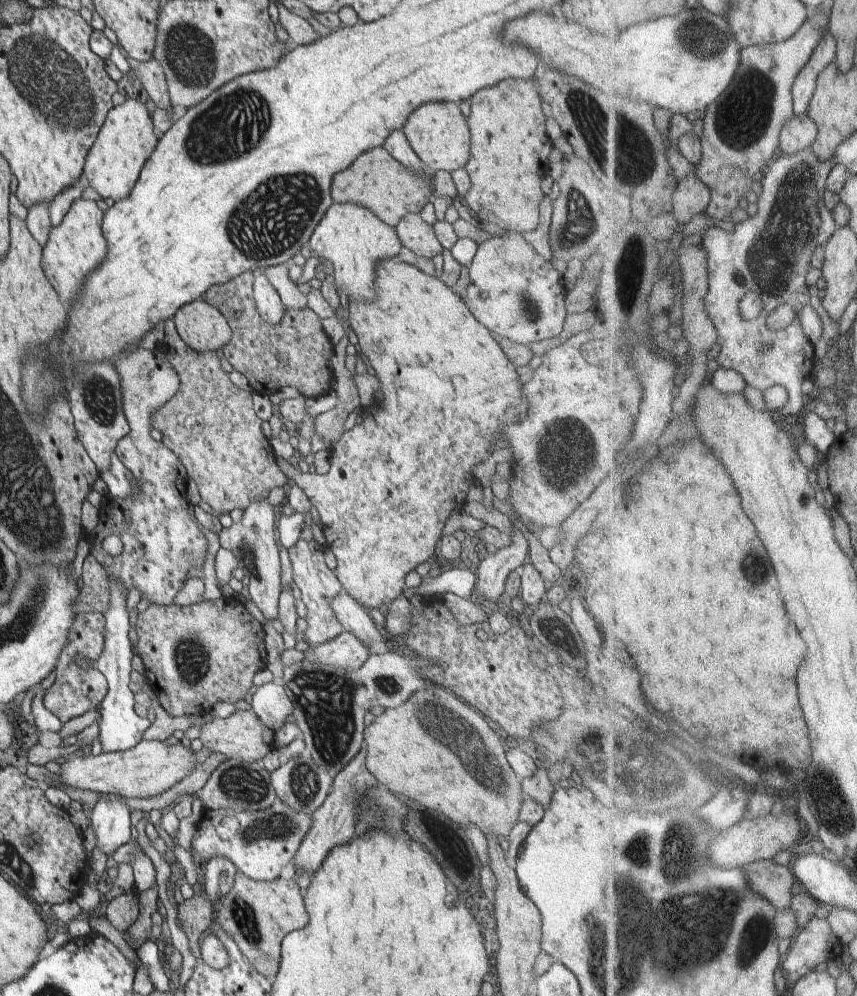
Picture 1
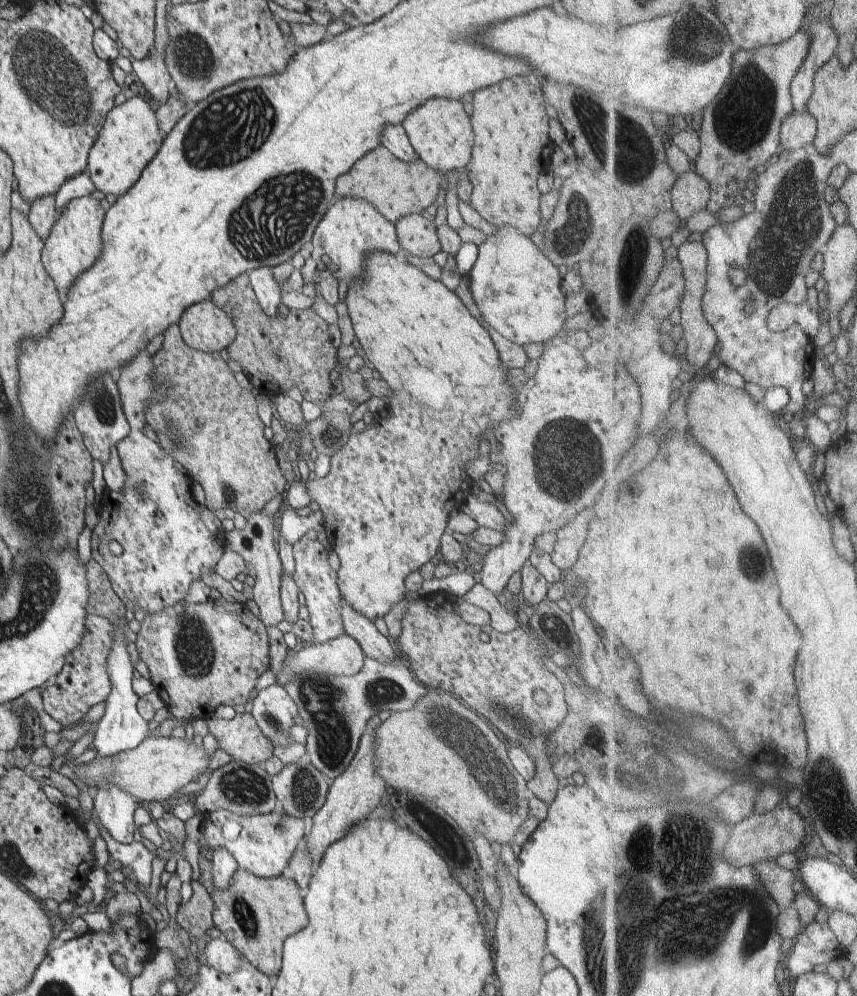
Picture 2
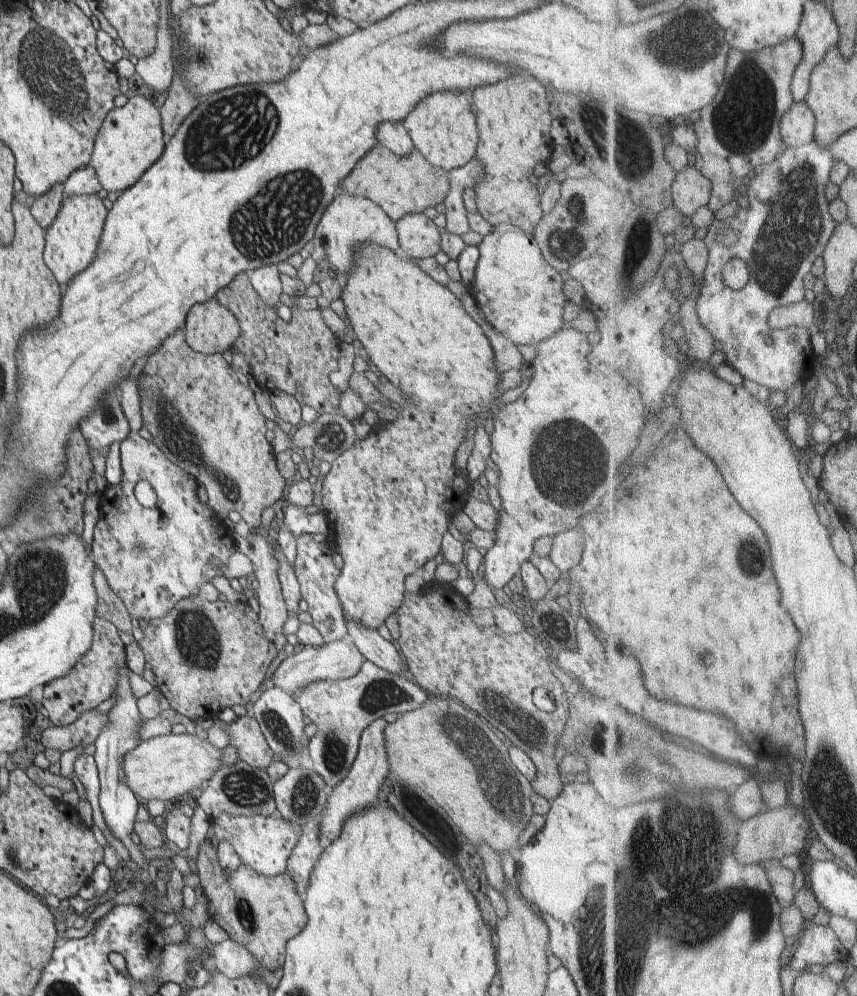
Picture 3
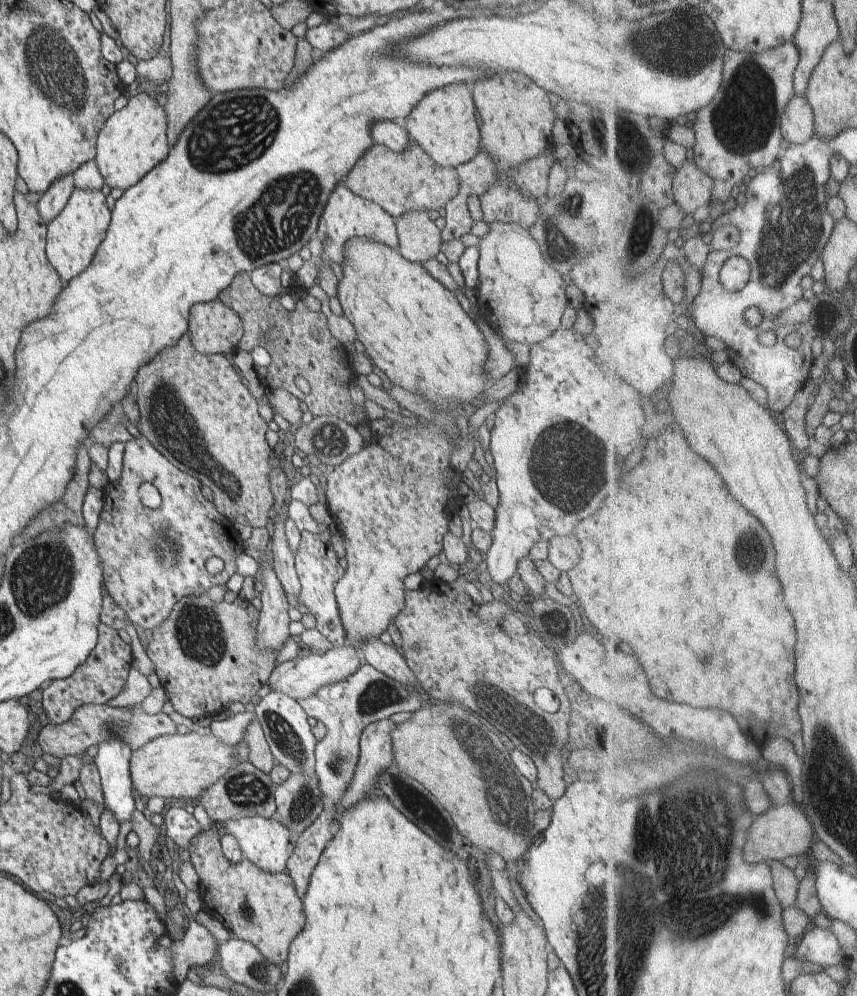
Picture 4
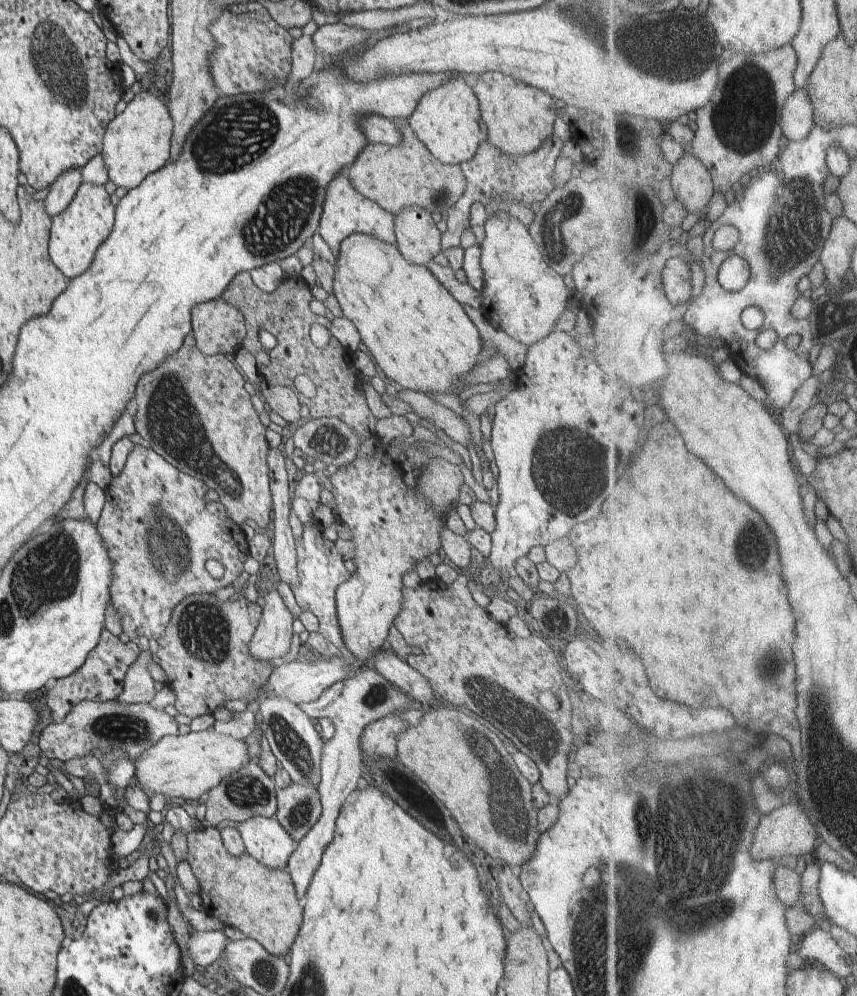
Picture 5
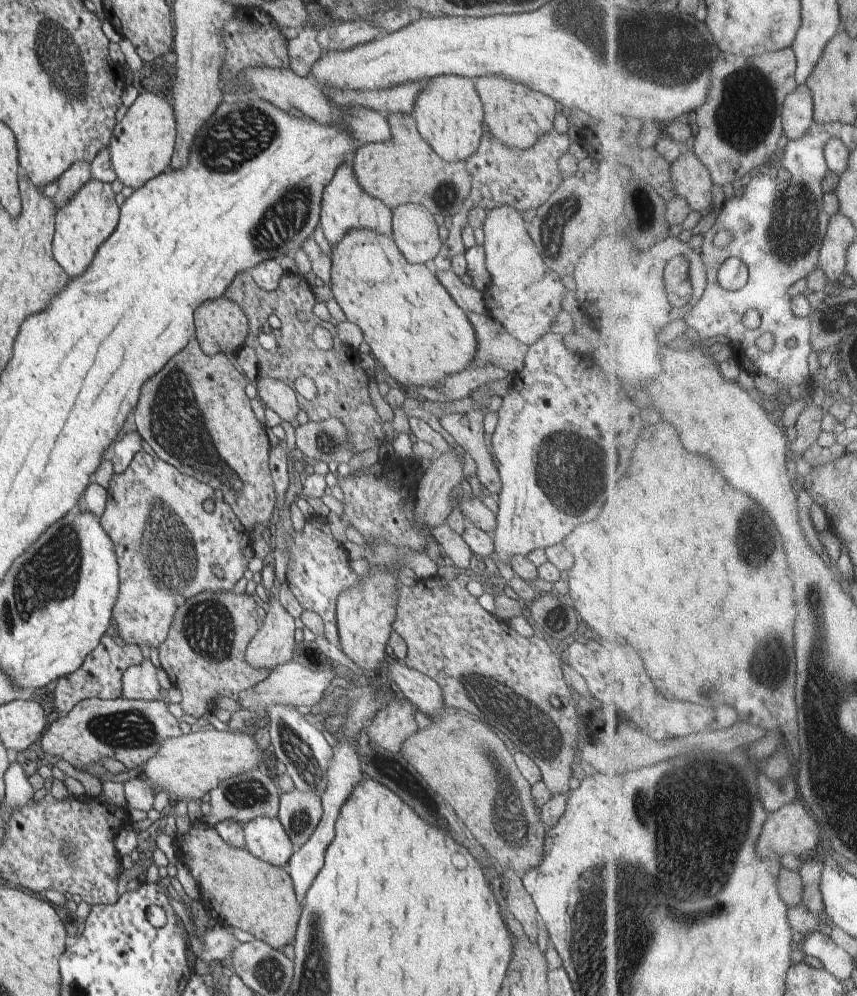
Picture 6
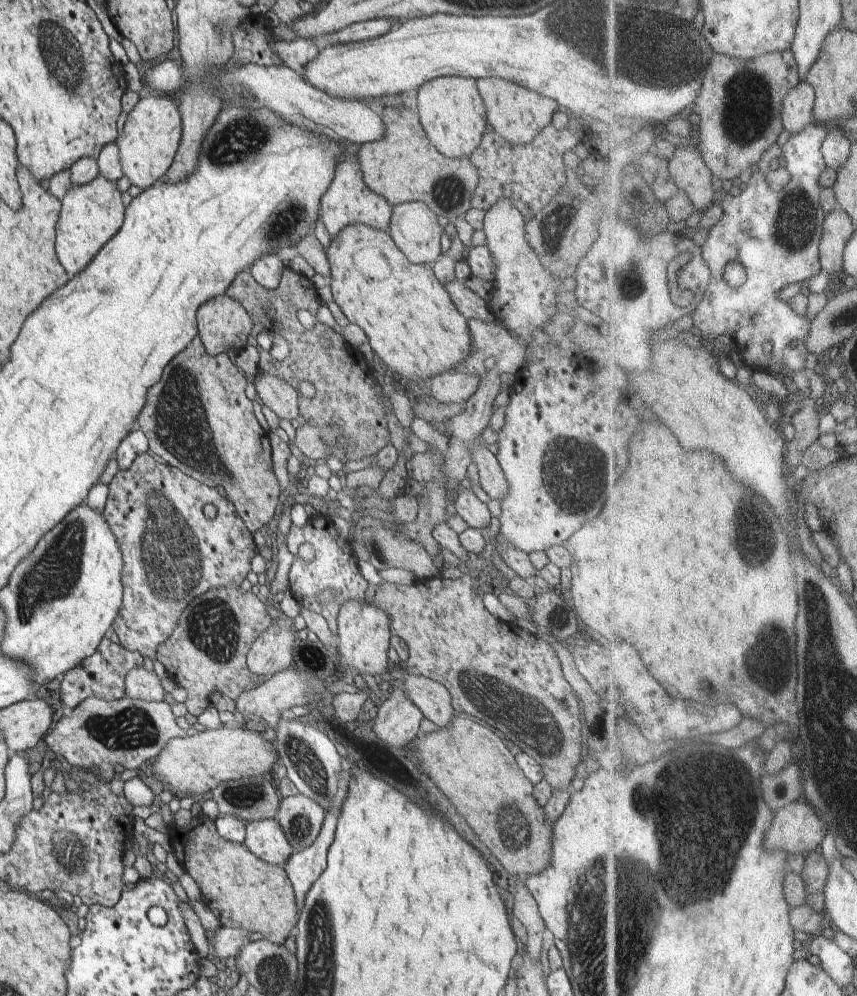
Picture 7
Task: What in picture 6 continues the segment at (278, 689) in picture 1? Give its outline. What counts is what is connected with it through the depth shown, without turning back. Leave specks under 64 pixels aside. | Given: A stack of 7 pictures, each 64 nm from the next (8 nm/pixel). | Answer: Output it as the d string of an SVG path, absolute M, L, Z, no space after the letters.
M271 705L268 720L263 721L269 726L272 752L276 762L282 762L287 768L287 773L295 784L295 788L301 791L313 792L319 797L324 794L329 780L327 777L328 767L333 759L333 747L330 746L324 734L307 722L303 715L296 712L294 707L288 705Z

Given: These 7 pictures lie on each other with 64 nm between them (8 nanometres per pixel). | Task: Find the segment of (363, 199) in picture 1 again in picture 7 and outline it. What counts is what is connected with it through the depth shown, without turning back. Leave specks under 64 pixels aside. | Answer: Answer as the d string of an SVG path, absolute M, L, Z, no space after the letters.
M387 104L382 111L381 119L385 126L384 136L380 140L365 142L356 155L368 188L388 199L391 206L408 202L408 200L421 200L437 216L447 216L451 222L463 218L471 208L470 200L472 200L474 189L478 186L478 168L470 161L470 157L447 157L434 147L421 124L416 108L411 110L406 104L398 106Z

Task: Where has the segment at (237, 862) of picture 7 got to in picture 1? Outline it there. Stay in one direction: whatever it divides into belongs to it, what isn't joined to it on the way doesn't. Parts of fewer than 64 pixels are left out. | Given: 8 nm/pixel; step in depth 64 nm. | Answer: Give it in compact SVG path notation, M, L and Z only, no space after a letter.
M237 871L232 890L214 906L217 926L231 935L240 952L264 977L277 976L284 937L309 921L301 888L295 878L257 881Z

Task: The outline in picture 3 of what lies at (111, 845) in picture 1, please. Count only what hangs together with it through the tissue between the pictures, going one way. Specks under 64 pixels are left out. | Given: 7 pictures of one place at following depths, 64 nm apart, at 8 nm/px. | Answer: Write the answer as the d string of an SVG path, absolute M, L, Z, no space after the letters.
M128 666L118 670L118 684L116 690L111 697L111 708L108 710L108 724L106 728L96 736L94 746L96 746L95 763L99 772L100 781L100 808L104 821L108 824L108 828L112 830L112 835L128 848L130 857L138 866L144 870L150 870L150 862L147 861L138 849L138 845L132 842L132 832L134 832L134 823L136 810L138 810L139 800L137 796L128 788L126 780L124 780L124 754L136 748L141 741L138 738L138 730L142 724L143 717L136 706L137 699L132 694L130 688L130 678L128 678L130 670Z

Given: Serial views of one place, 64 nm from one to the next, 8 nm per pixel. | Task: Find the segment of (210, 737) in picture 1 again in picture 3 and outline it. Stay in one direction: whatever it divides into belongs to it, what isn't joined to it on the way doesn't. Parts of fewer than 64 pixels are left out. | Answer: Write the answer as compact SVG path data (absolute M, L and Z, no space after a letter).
M217 716L213 721L229 734L229 744L236 748L240 762L265 770L274 761L272 748L268 746L256 719L240 716L234 722L224 724Z

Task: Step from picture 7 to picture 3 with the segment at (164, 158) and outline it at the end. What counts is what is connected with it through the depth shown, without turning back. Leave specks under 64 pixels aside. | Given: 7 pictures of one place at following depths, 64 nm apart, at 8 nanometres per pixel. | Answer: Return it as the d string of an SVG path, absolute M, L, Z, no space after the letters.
M134 95L124 106L116 107L106 115L99 128L89 164L94 167L98 180L108 192L122 192L130 188L161 157L166 142L162 137L163 124L159 110L151 100L143 95Z

